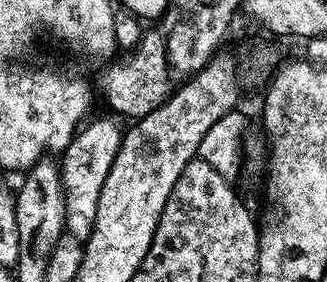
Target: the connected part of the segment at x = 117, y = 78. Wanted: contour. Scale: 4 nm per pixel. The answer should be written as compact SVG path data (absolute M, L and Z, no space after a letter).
M145 32L135 49L131 50L121 61L113 60L108 70L100 77L100 89L108 100L108 105L116 113L128 119L139 119L150 115L159 105L164 104L173 92L173 78L168 67L168 52L164 46L163 32Z

